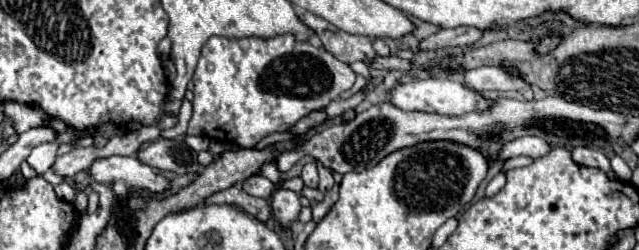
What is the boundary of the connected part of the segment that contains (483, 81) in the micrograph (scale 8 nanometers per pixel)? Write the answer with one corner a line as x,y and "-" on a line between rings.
481,66
465,72
465,84
477,92
487,90
523,90
527,84
519,78
511,78
503,68

